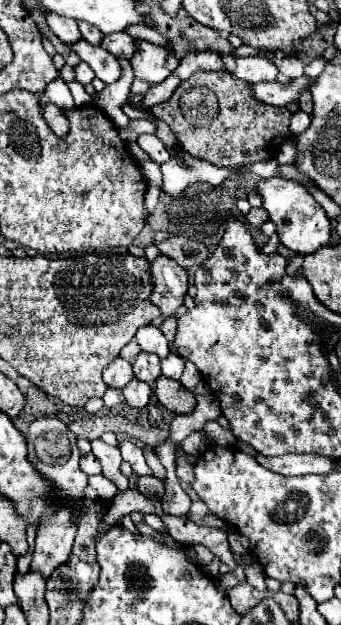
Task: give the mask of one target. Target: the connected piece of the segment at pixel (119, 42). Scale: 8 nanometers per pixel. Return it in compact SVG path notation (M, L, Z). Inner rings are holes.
M110 33L104 35L100 41L100 47L104 47L106 51L110 51L112 55L124 55L124 57L132 57L134 53L134 39L126 33Z

